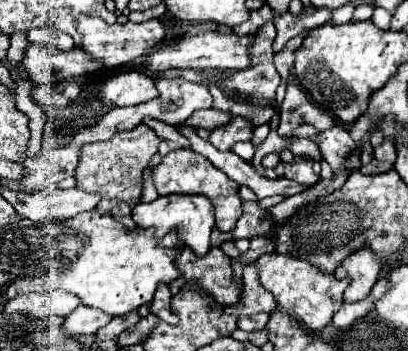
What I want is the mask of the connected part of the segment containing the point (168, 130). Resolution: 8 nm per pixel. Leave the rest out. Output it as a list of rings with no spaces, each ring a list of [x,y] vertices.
[[[144,119],[144,123],[146,123],[148,127],[152,127],[160,139],[166,139],[166,141],[172,142],[181,142],[183,148],[190,149],[188,139],[182,137],[182,135],[178,133],[176,127],[166,125],[166,123],[160,123],[160,121],[156,121],[156,119]]]

